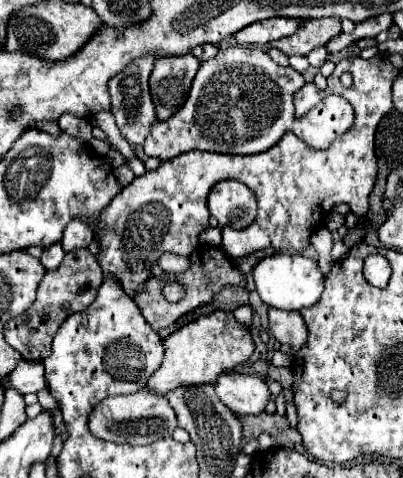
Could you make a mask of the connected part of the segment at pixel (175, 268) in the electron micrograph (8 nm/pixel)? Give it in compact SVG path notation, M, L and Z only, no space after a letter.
M164 254L164 256L160 256L158 266L160 266L162 270L168 270L168 272L176 272L176 274L178 274L178 272L182 272L182 270L188 268L188 260L186 260L186 256Z

